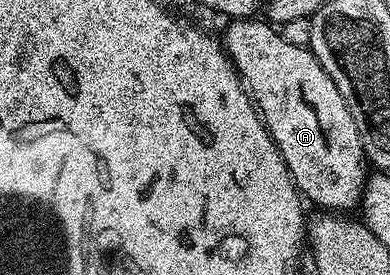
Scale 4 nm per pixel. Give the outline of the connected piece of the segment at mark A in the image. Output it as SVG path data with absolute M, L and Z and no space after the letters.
M233 18L226 23L229 25L225 28L225 36L223 35L225 55L233 61L237 75L241 77L261 119L265 122L269 137L276 142L297 191L308 203L310 200L311 203L318 204L318 209L338 214L348 213L348 208L356 209L360 205L367 179L361 135L355 126L355 118L351 118L351 110L347 110L347 102L343 102L343 94L339 94L335 82L331 82L327 70L323 70L312 51L300 42L287 42L272 23L257 19Z

